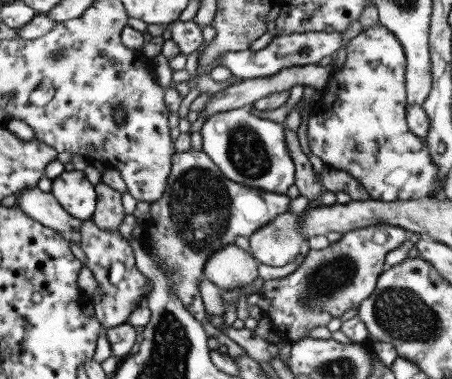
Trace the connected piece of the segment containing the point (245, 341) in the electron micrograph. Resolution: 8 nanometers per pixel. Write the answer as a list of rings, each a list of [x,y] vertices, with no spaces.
[[[205,315],[204,320],[208,321],[215,329],[222,331],[226,338],[235,342],[237,346],[244,350],[252,360],[257,363],[268,363],[273,355],[277,355],[277,348],[275,344],[267,343],[265,340],[256,336],[252,330],[241,328],[235,330],[231,325],[224,324],[222,315]]]

